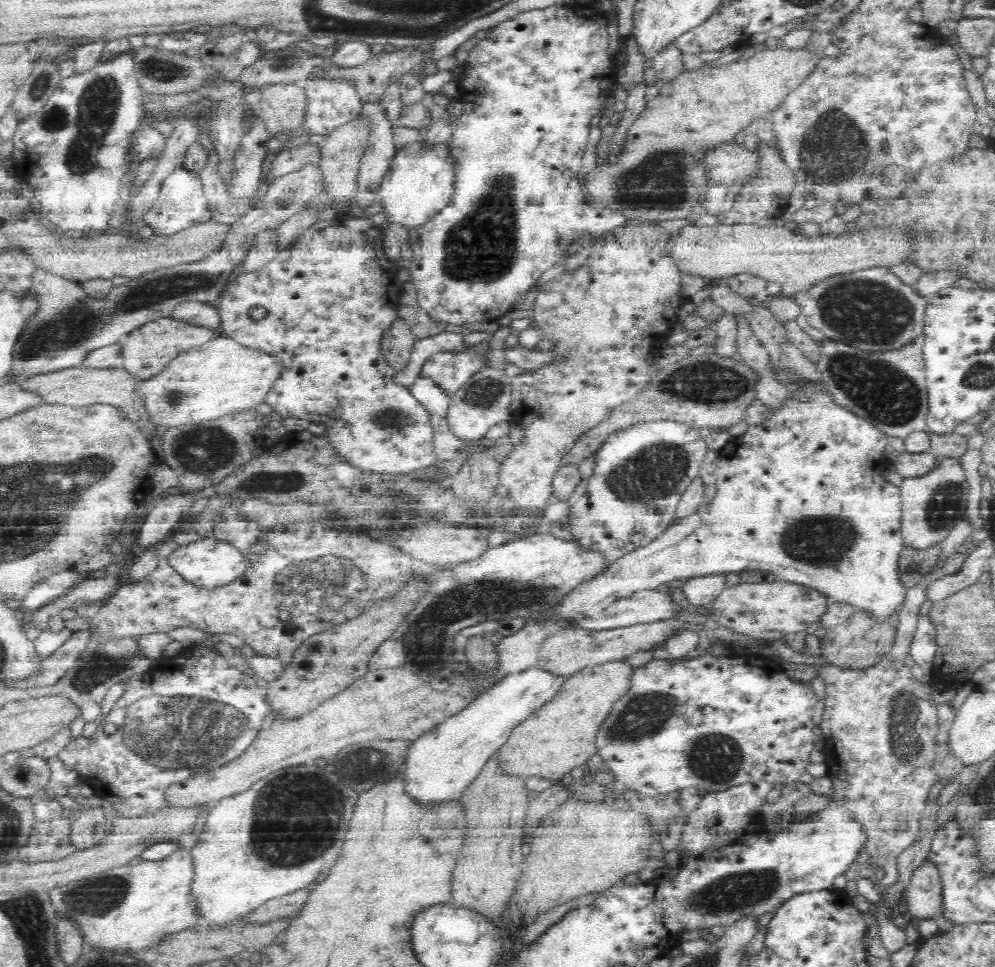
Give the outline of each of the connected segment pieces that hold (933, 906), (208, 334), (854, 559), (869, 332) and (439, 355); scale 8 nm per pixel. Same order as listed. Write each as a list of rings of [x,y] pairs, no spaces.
[[[924,862],[916,869],[905,887],[906,906],[912,922],[944,917],[943,884],[932,863]]]
[[[170,316],[162,317],[154,322],[142,325],[125,336],[121,352],[121,365],[136,376],[149,379],[162,372],[178,354],[212,340],[212,337],[217,334],[216,328],[202,326],[201,324],[190,324],[186,321],[173,319]]]
[[[797,392],[799,401],[792,401],[785,407],[774,412],[760,426],[751,426],[742,434],[731,438],[724,448],[719,451],[720,461],[717,466],[717,491],[712,500],[707,501],[698,512],[677,518],[674,522],[658,534],[654,540],[648,544],[642,544],[640,548],[635,548],[632,552],[627,552],[620,556],[610,566],[595,579],[582,583],[571,595],[568,595],[554,610],[553,614],[562,614],[562,617],[578,617],[584,612],[594,612],[612,602],[614,598],[624,598],[630,596],[630,592],[636,590],[654,590],[660,584],[664,584],[674,579],[690,579],[691,577],[706,576],[709,574],[725,574],[728,572],[740,572],[744,570],[766,570],[772,572],[777,580],[807,584],[814,587],[831,601],[840,601],[851,604],[853,607],[869,610],[874,617],[884,619],[890,615],[894,608],[899,608],[904,596],[904,585],[898,581],[898,554],[903,550],[902,537],[900,537],[900,497],[898,497],[898,487],[892,485],[884,473],[889,468],[889,461],[884,455],[884,448],[888,446],[888,435],[882,433],[867,420],[848,412],[842,407],[836,406],[830,394],[814,395]]]
[[[888,267],[860,268],[854,272],[836,272],[826,277],[816,282],[811,288],[793,293],[790,297],[798,305],[800,313],[804,315],[808,324],[820,330],[826,339],[860,347],[868,352],[872,350],[876,352],[886,348],[900,348],[902,344],[914,340],[918,334],[922,333],[929,298],[920,295],[916,286],[904,284]]]
[[[436,351],[424,360],[418,377],[434,382],[436,388],[450,397],[474,372],[478,372],[483,367],[483,362],[483,355],[471,352]]]

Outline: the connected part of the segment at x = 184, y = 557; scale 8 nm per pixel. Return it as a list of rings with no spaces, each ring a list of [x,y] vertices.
[[[214,537],[180,547],[170,555],[168,561],[186,580],[208,588],[232,582],[234,578],[238,578],[248,568],[244,556],[234,546],[226,541],[216,540]]]

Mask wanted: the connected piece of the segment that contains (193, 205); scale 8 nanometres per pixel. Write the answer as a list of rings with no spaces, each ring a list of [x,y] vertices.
[[[176,168],[169,176],[165,176],[159,185],[158,196],[154,198],[153,204],[148,213],[141,216],[141,220],[146,226],[152,228],[153,232],[160,236],[168,236],[174,232],[180,232],[186,227],[210,220],[212,208],[208,204],[208,198],[204,196],[202,190],[202,180],[198,174],[186,170],[186,168]]]

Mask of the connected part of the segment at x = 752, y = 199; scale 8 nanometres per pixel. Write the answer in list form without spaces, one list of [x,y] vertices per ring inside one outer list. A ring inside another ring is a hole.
[[[764,141],[758,142],[753,154],[757,157],[757,168],[747,177],[746,181],[734,188],[734,205],[719,217],[721,224],[754,223],[758,225],[774,225],[775,217],[780,217],[787,208],[788,196],[794,189],[793,175],[783,161],[777,145]]]

